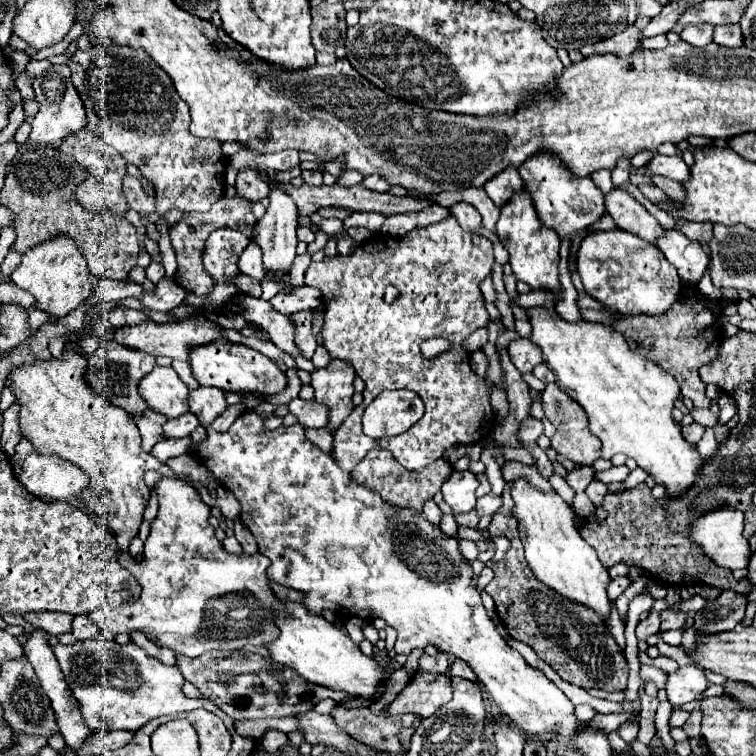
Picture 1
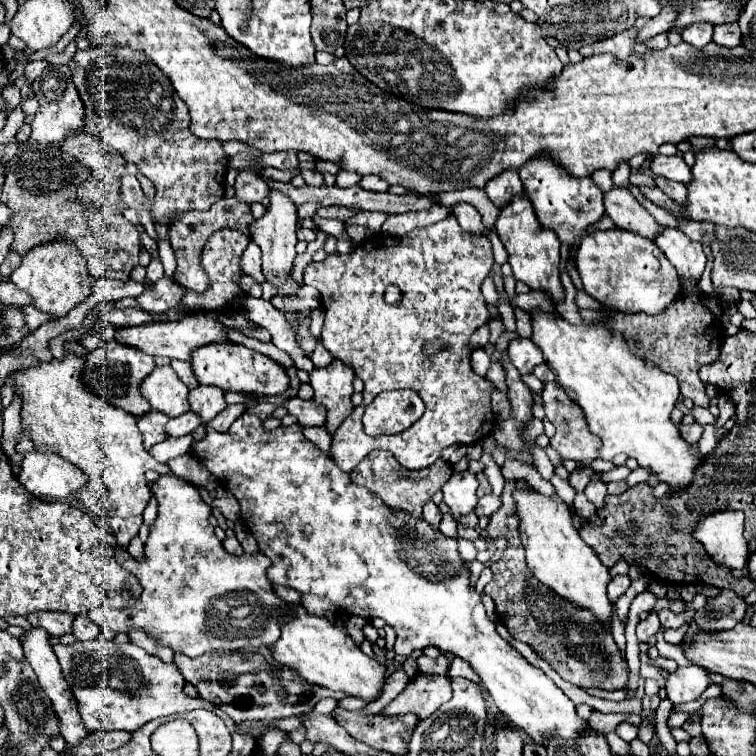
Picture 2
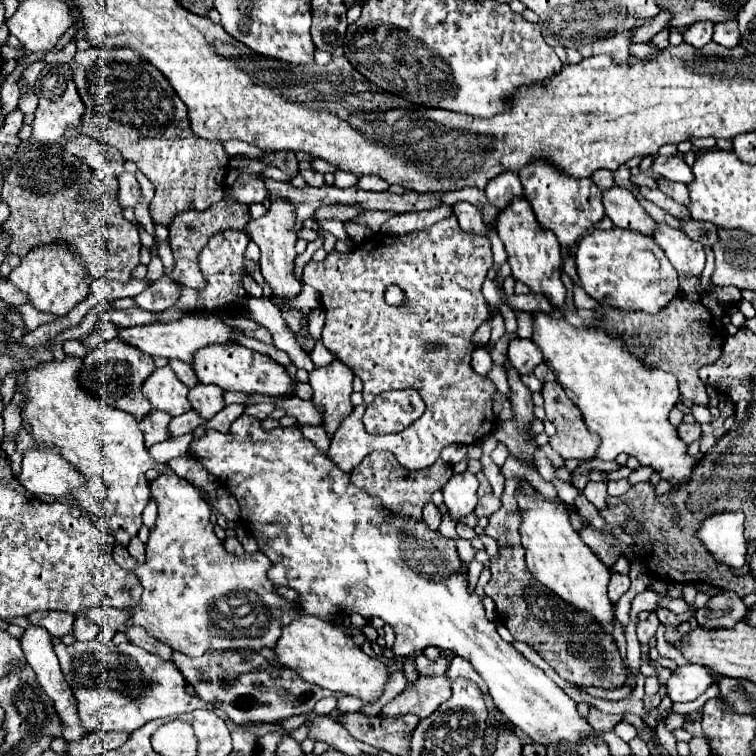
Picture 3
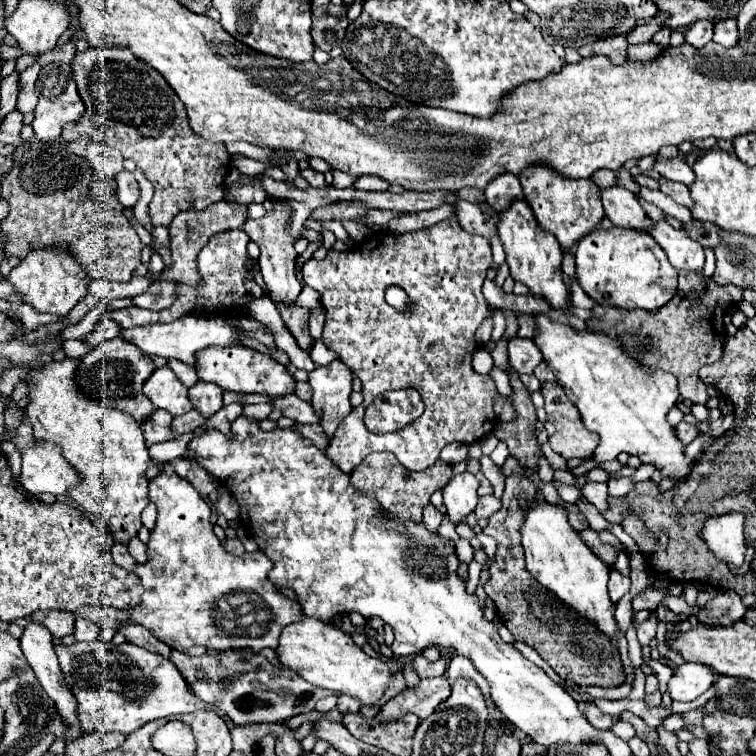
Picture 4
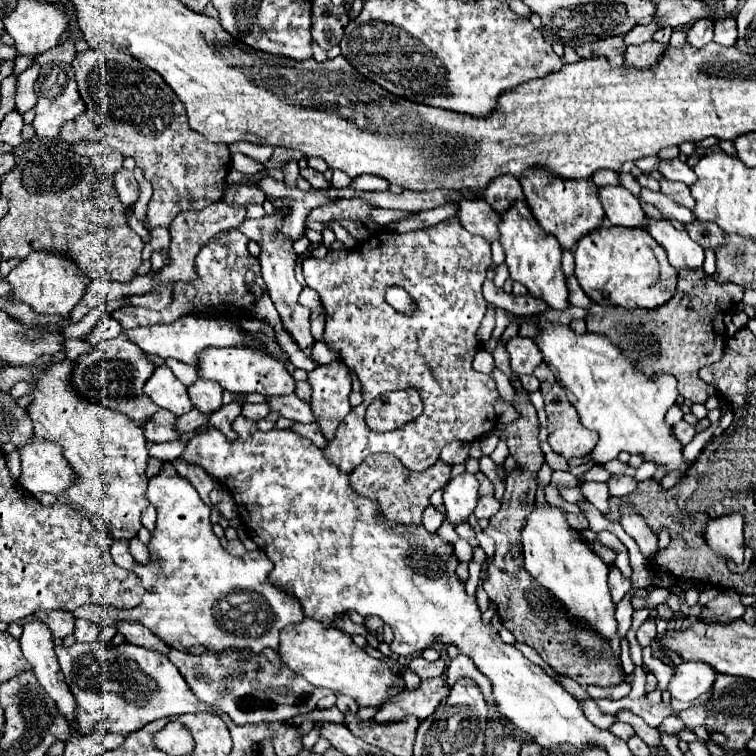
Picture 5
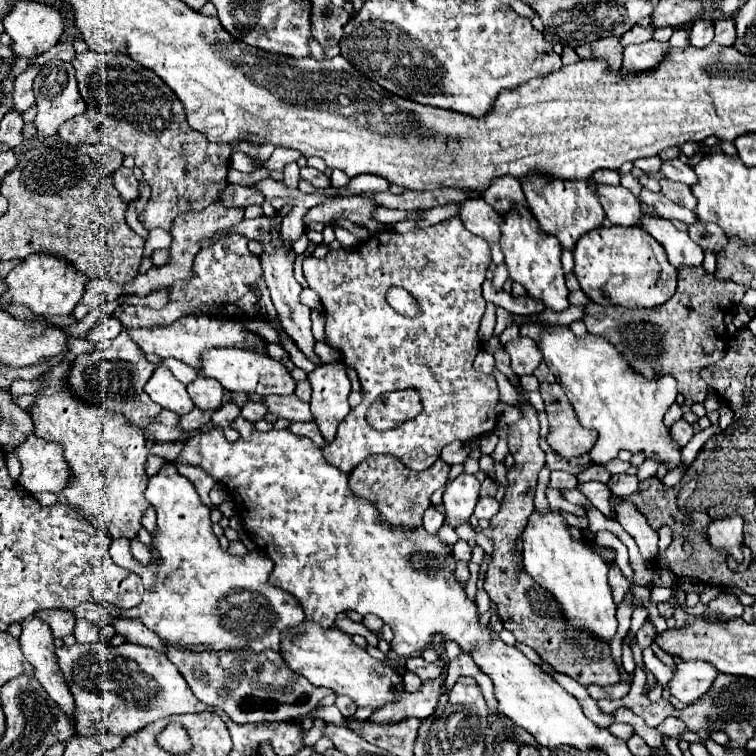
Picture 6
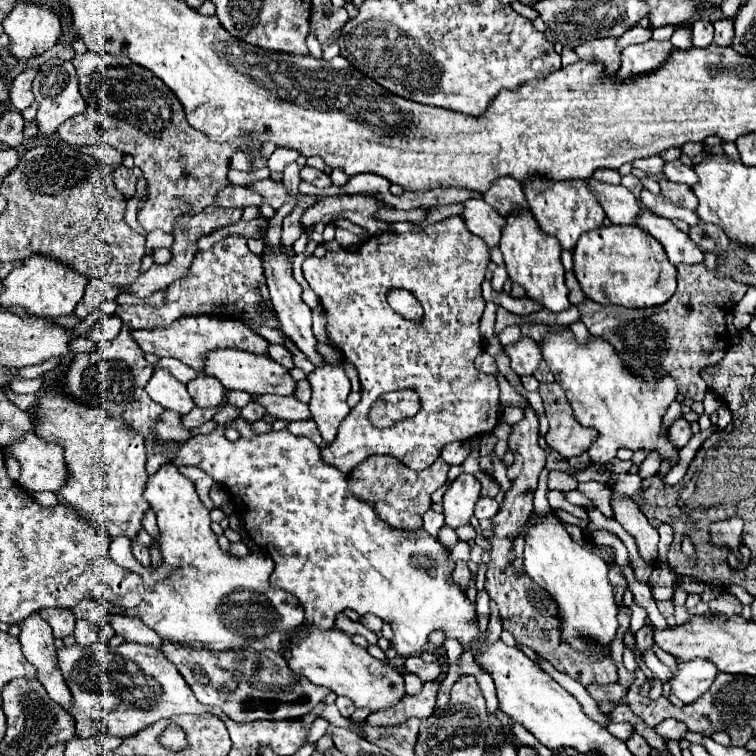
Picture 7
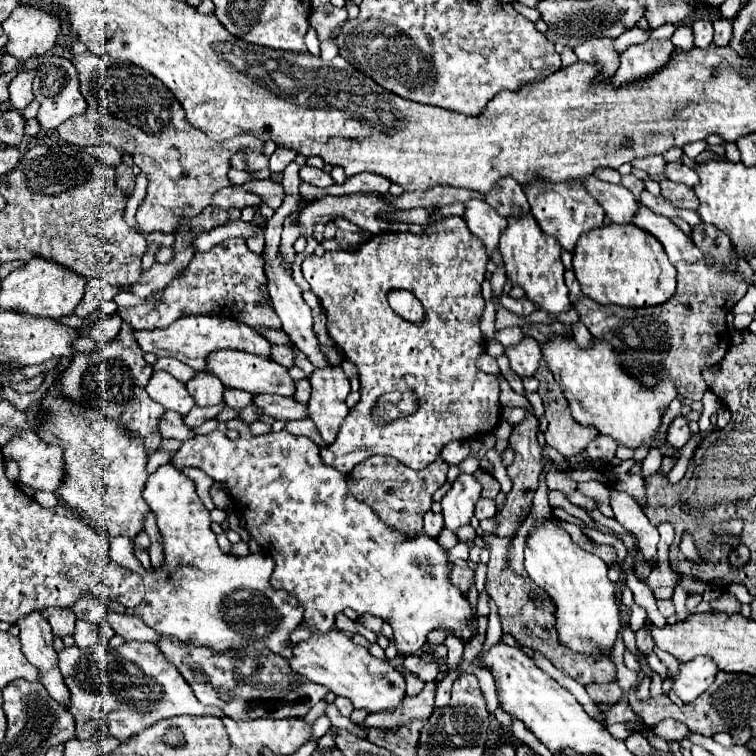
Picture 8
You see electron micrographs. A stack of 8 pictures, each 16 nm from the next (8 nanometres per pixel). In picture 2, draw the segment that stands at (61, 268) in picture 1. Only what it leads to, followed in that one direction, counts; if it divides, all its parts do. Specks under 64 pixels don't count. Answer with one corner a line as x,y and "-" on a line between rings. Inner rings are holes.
56,240
32,248
22,258
22,264
10,274
10,282
14,282
20,290
32,296
32,304
36,310
54,316
66,316
76,304
80,304
90,294
94,278
88,274
86,262
78,254
78,250
66,240

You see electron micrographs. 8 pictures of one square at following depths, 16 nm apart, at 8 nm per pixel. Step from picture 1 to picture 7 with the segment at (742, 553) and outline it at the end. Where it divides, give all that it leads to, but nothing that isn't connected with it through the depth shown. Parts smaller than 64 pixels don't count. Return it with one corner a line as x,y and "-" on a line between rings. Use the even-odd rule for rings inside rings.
730,518
718,524
712,524
710,528
712,536
714,536
714,544
716,546
728,546
730,552
738,554
738,546
740,546
740,534
742,534
742,520
740,518

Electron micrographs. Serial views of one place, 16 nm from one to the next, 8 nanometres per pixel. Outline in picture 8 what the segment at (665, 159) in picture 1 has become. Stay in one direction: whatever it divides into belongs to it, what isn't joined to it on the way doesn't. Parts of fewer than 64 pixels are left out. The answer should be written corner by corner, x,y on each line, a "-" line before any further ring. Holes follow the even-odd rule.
670,162
668,168
666,168
666,178
672,180
672,182
682,182
682,184
686,184
690,188
700,182
700,178
696,176
696,170
688,168
682,162

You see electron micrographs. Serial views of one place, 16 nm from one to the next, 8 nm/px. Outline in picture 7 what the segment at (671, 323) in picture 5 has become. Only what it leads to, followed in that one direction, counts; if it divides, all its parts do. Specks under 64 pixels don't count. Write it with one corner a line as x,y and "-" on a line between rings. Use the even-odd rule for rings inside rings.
704,262
692,266
680,264
676,294
668,302
654,308
628,310
620,306
602,306
590,298
584,298
584,302
576,304
576,308
580,310
580,320
592,336
604,338
610,344
618,340
614,348
632,374
646,382
658,382
660,378
670,376
676,380
678,392
684,398
702,400
708,386
700,372
724,358
728,346
724,318
748,290
748,284
738,282
732,276
720,276
718,268
720,264
716,264
714,270
708,270

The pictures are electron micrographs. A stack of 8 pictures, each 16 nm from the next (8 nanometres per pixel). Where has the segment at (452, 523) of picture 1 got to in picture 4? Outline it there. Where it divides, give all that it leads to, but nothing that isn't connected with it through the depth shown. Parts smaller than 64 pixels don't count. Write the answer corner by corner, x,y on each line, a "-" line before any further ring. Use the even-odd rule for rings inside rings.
448,516
442,520
442,524
440,524
440,528
438,528
438,534
440,534
444,540
452,540
452,542
458,540
458,534
456,534
452,522
448,520

